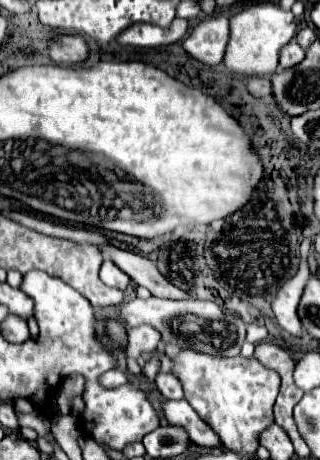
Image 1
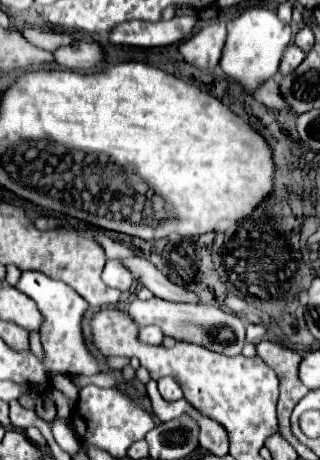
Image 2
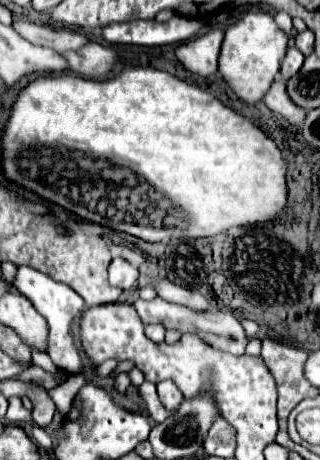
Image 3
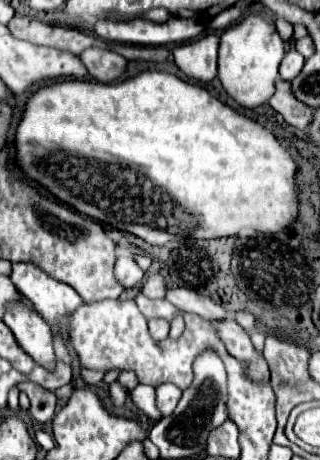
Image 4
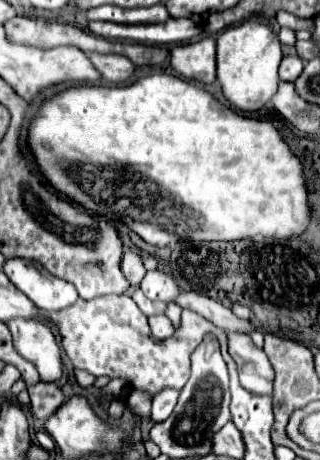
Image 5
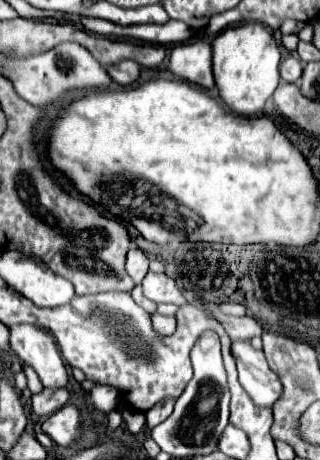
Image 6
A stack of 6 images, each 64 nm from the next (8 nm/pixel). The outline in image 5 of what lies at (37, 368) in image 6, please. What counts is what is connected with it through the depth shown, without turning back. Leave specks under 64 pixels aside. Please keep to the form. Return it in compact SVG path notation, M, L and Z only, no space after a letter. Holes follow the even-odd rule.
M14 318L8 322L16 352L32 362L42 382L58 382L62 378L60 346L48 324L40 320Z

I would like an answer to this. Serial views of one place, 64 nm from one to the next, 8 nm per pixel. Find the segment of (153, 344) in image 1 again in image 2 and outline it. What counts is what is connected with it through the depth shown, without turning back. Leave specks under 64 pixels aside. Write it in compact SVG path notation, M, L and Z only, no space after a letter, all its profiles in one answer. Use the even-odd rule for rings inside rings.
M144 326L144 328L140 328L140 340L142 340L142 342L162 344L162 338L164 338L164 334L162 334L160 328L156 328L156 326Z

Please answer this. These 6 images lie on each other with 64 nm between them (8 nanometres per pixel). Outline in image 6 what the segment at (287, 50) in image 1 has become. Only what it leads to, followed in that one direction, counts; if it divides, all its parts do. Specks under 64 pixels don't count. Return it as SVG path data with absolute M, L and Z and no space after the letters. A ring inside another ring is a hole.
M288 56L282 64L280 64L280 76L286 80L286 82L298 82L302 74L302 62L300 58L296 56Z

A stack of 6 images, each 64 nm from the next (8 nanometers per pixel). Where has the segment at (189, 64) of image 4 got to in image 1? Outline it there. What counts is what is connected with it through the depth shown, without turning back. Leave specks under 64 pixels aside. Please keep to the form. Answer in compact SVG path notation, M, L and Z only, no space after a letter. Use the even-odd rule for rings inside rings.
M212 16L192 30L192 34L184 40L184 50L198 62L216 66L224 58L228 36L230 36L228 18Z

